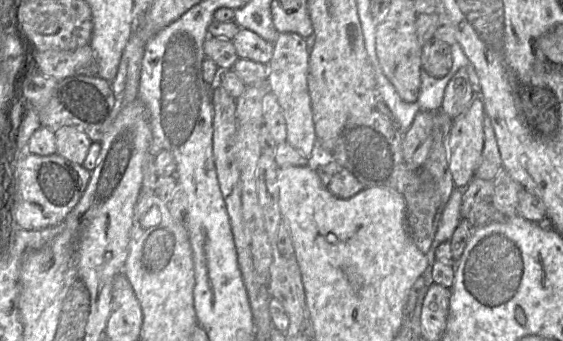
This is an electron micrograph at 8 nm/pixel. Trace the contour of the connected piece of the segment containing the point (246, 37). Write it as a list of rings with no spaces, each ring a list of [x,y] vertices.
[[[240,28],[231,41],[239,59],[248,59],[263,65],[268,65],[272,59],[274,44],[248,29]]]

